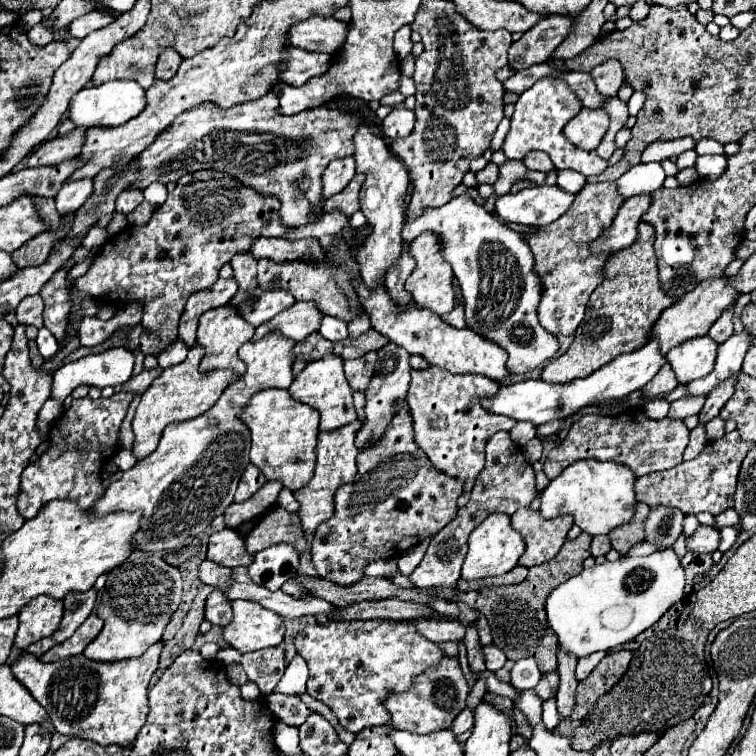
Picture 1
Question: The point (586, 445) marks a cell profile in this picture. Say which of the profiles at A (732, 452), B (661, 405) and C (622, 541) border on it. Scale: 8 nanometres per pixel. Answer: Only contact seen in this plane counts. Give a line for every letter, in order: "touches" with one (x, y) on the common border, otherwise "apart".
A: touches (661, 470)
B: touches (650, 417)
C: apart

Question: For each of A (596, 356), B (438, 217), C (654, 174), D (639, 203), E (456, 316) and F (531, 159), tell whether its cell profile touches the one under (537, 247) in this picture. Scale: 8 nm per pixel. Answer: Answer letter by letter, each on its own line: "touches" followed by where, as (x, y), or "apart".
A: touches (592, 293)
B: touches (541, 286)
C: touches (619, 192)
D: touches (605, 233)
E: apart
F: apart

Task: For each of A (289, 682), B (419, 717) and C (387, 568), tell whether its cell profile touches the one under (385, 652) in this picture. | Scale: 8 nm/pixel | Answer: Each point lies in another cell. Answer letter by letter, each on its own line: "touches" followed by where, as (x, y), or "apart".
A: touches (308, 669)
B: touches (406, 690)
C: apart

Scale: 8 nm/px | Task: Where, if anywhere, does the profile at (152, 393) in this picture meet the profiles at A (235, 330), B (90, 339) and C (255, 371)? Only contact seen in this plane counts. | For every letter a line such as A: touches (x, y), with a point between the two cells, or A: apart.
A: touches (214, 369)
B: apart
C: touches (189, 418)

